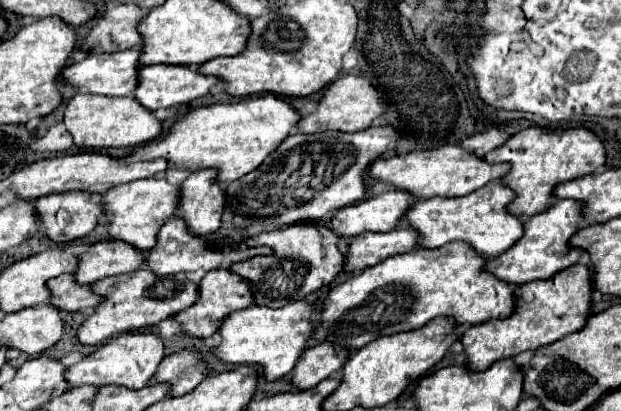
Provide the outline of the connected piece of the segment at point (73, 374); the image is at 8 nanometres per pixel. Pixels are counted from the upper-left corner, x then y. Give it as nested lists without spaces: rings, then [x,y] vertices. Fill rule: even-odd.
[[[151,332],[121,334],[117,338],[109,338],[103,346],[99,346],[95,352],[85,356],[77,364],[65,368],[65,380],[69,388],[77,388],[83,384],[97,386],[97,388],[115,384],[115,386],[125,386],[129,390],[139,390],[147,386],[149,378],[155,374],[155,368],[159,366],[161,360],[163,360],[163,342],[155,334]]]

